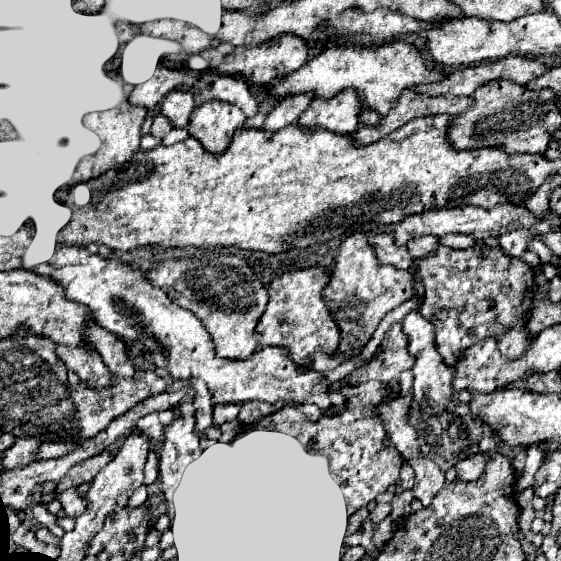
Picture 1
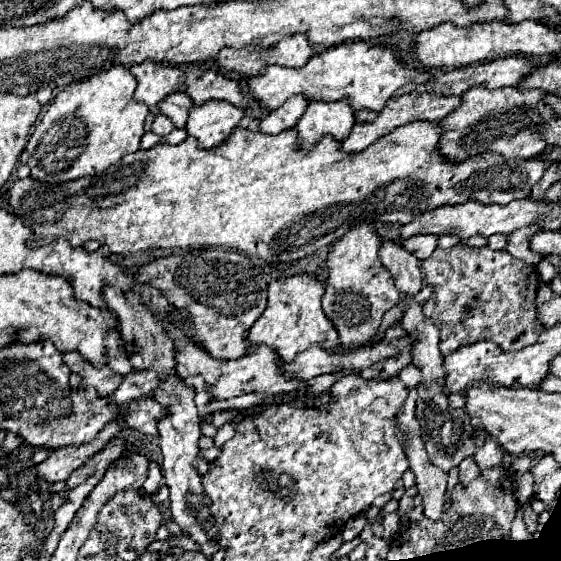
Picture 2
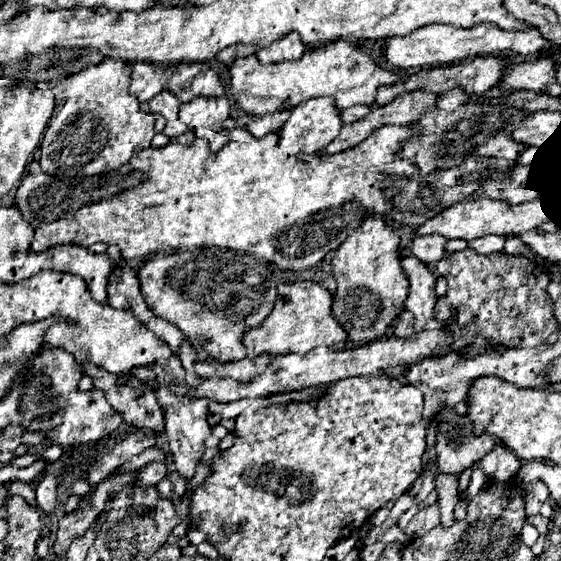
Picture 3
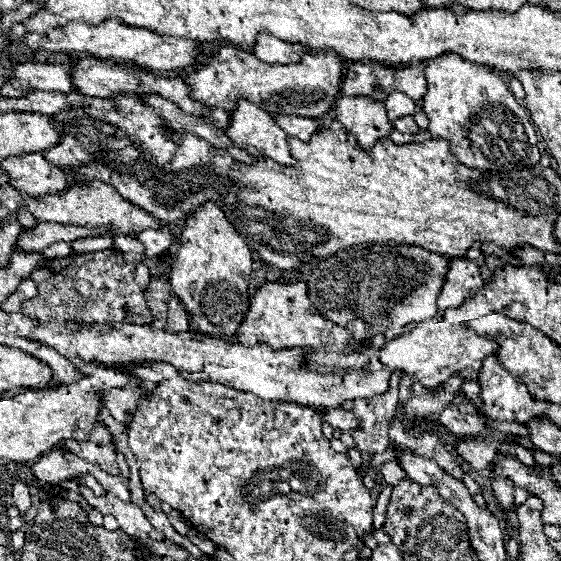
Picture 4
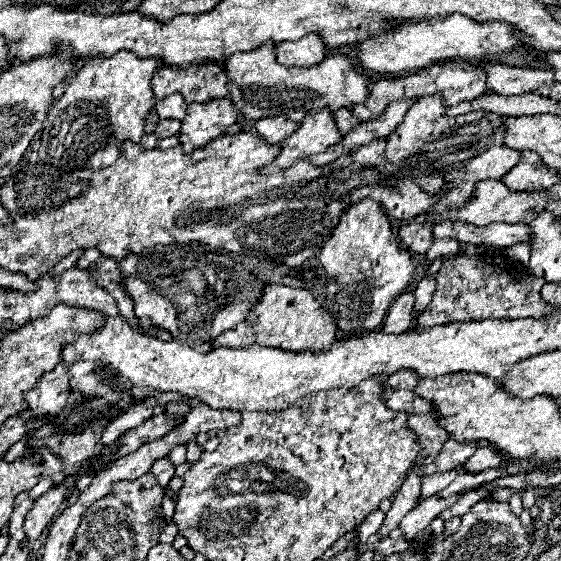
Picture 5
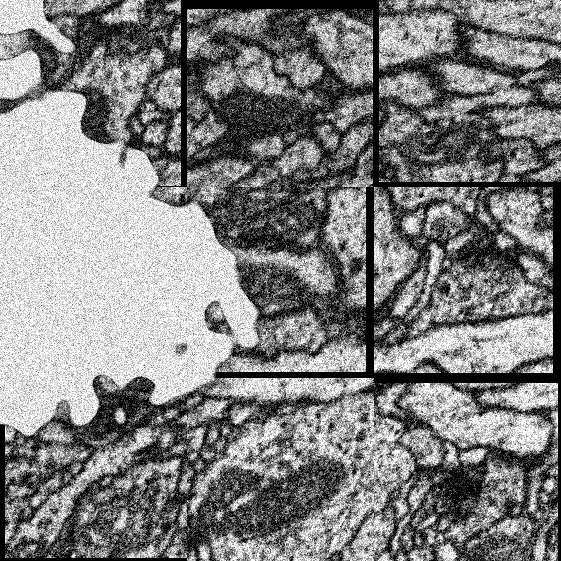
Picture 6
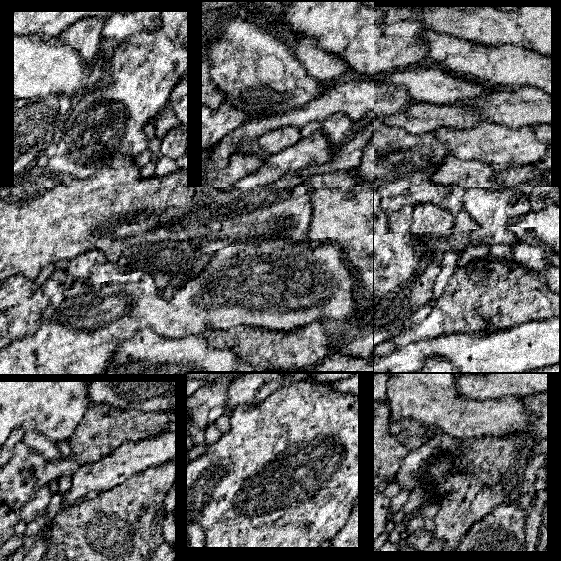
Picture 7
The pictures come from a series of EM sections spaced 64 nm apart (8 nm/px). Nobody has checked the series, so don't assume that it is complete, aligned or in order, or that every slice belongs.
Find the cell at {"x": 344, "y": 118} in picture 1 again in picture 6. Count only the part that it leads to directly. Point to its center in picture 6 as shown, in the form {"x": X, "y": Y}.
{"x": 306, "y": 154}

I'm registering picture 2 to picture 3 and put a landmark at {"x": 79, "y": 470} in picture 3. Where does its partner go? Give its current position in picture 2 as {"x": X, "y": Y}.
{"x": 69, "y": 468}

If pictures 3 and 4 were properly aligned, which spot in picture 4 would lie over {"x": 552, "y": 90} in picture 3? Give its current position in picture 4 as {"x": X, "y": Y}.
{"x": 10, "y": 91}

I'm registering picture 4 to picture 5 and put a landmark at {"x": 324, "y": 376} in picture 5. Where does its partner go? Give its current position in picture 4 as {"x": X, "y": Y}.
{"x": 224, "y": 377}

